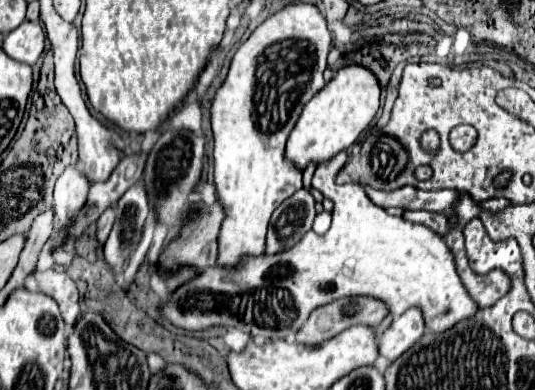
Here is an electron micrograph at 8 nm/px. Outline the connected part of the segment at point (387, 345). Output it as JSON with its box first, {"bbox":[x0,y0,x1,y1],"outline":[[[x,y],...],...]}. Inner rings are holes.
{"bbox":[379,307,425,361],"outline":[[[411,307],[397,317],[379,339],[379,353],[389,361],[401,357],[421,335],[425,333],[425,321],[419,307]]]}

